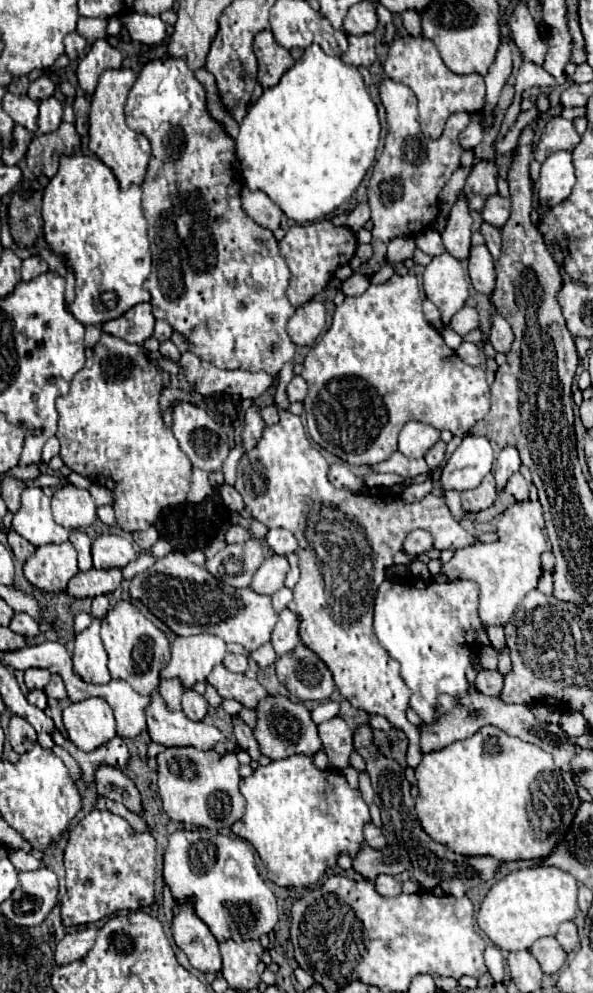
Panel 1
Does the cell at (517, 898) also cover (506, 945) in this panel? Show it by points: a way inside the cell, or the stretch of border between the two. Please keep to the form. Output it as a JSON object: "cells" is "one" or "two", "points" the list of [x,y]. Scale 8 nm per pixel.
{"cells":"one","points":[[505,917]]}

